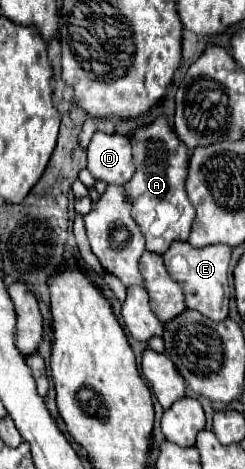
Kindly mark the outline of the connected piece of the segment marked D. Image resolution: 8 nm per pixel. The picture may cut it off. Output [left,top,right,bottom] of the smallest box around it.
[86,132,134,184]

